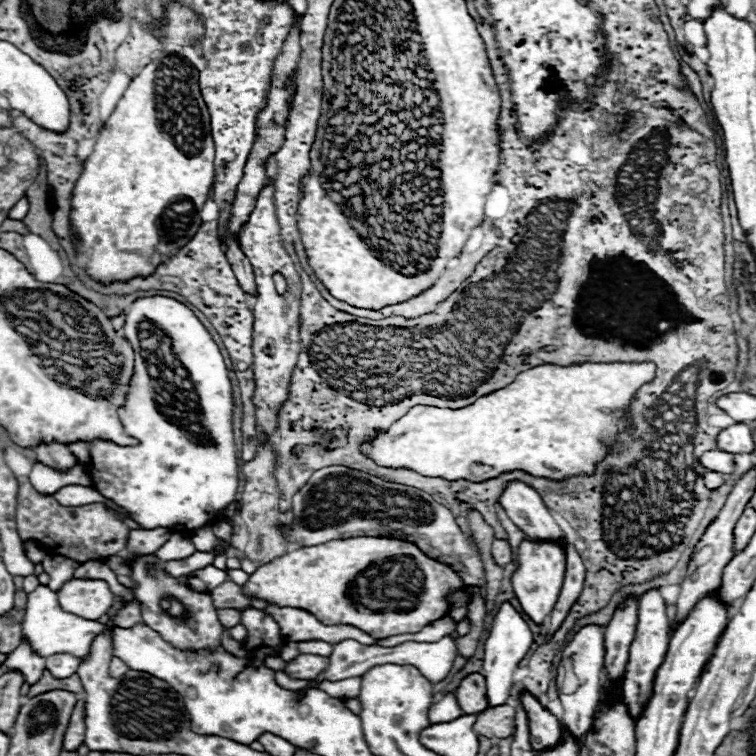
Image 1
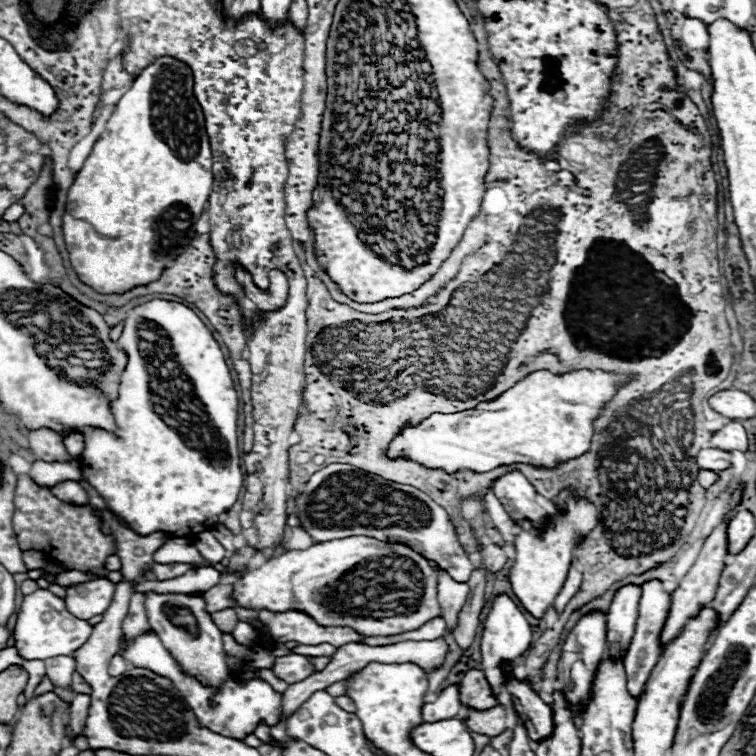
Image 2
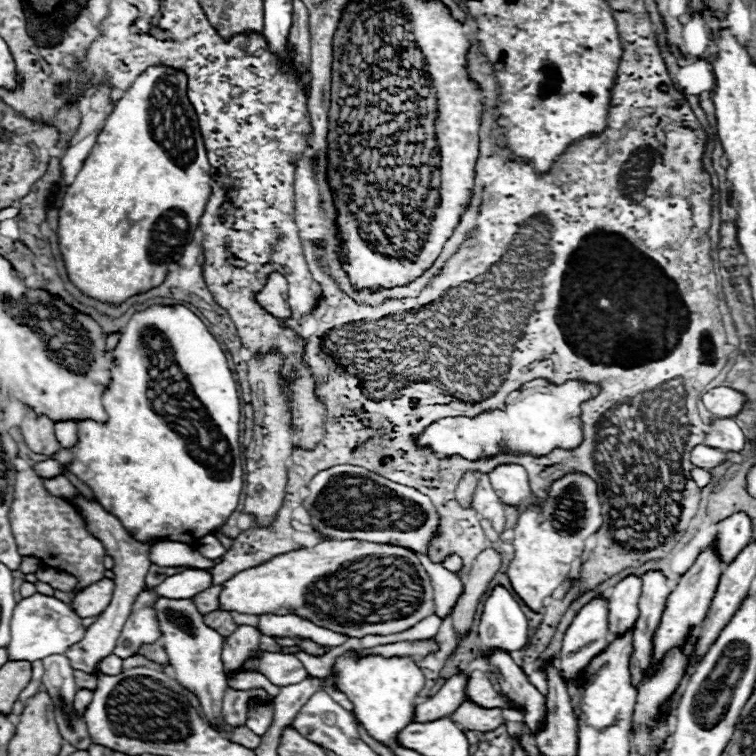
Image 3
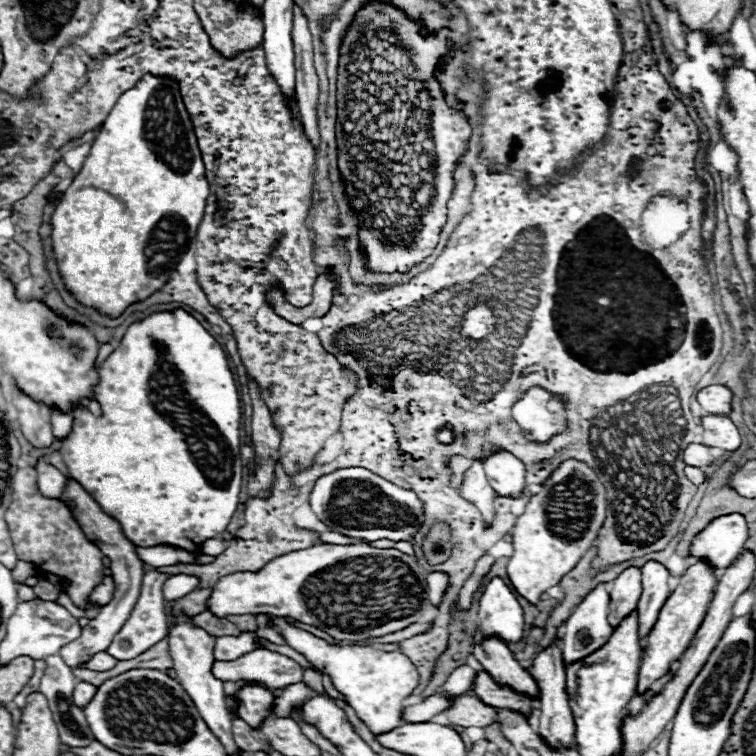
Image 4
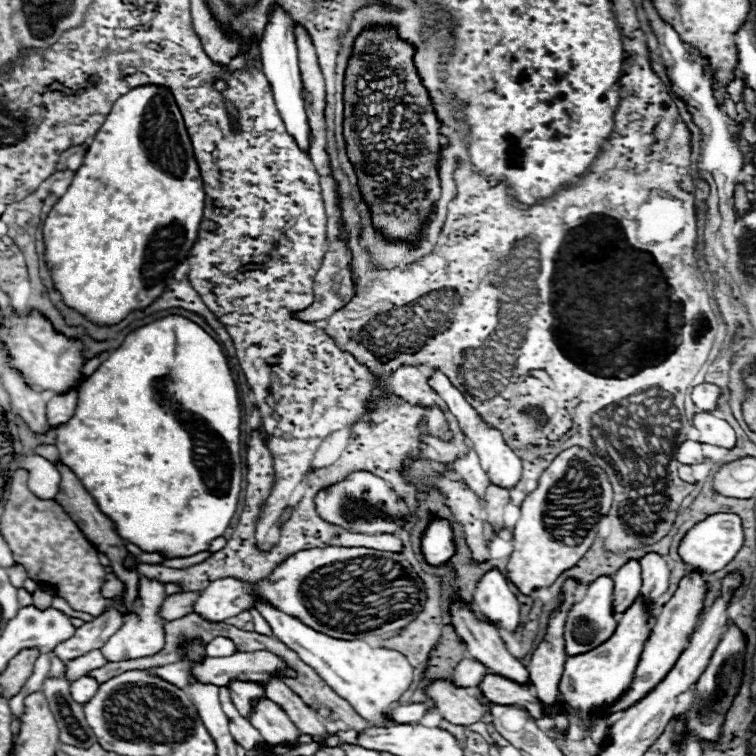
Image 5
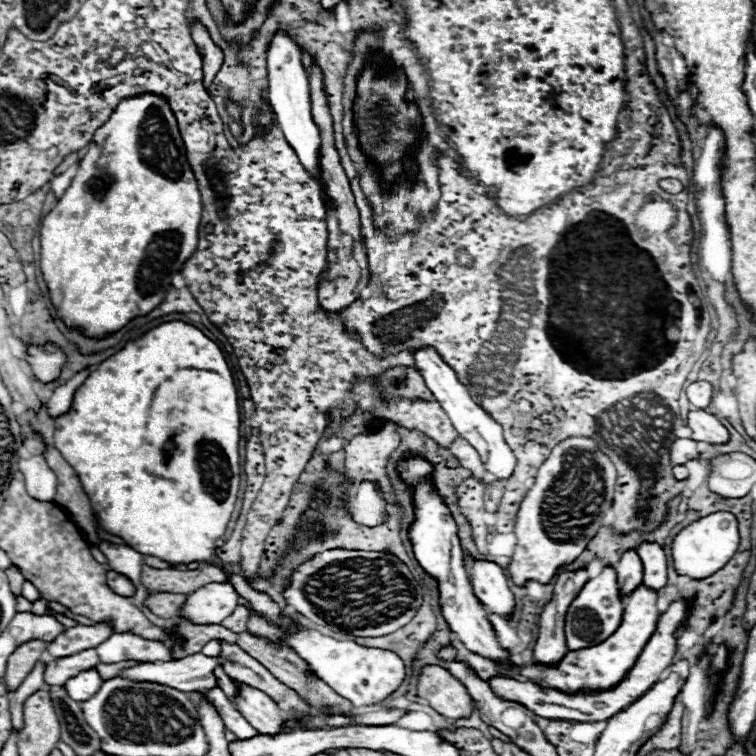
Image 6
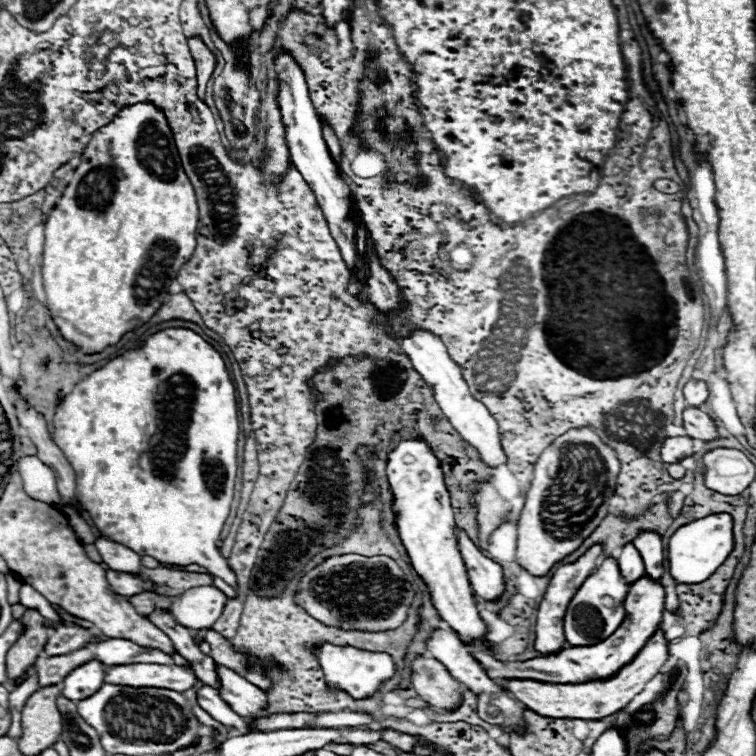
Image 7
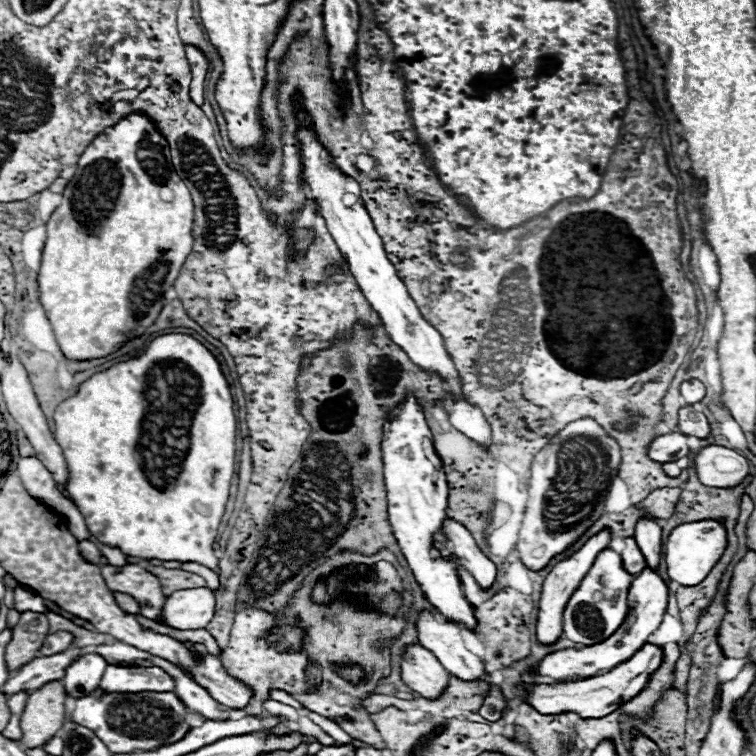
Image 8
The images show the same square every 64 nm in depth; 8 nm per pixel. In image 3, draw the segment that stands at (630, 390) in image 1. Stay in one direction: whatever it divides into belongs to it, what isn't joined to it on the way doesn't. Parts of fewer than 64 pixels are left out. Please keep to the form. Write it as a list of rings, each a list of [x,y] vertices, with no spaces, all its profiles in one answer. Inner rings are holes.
[[[532,380],[530,384],[524,384],[524,388],[514,390],[506,398],[506,408],[504,410],[490,410],[482,412],[476,418],[468,416],[458,416],[458,418],[440,418],[434,420],[430,426],[424,428],[420,436],[416,436],[418,446],[426,446],[432,452],[436,452],[440,458],[450,458],[450,456],[462,456],[466,460],[478,460],[478,458],[494,458],[500,452],[518,452],[518,454],[530,454],[530,456],[548,456],[554,448],[564,448],[564,450],[574,450],[578,444],[584,440],[584,430],[582,430],[582,402],[590,400],[590,396],[598,396],[600,386],[598,384],[586,384],[580,380],[566,380],[566,384],[550,384],[548,380]]]

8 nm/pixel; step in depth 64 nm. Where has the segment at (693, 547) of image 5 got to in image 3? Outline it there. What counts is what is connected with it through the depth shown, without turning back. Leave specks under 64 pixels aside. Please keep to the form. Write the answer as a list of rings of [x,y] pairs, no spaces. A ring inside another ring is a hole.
[[[736,512],[736,514],[728,516],[726,520],[722,520],[718,524],[718,532],[716,532],[714,540],[718,544],[722,562],[734,560],[738,556],[738,552],[742,552],[742,548],[746,548],[752,540],[750,516],[744,512]]]

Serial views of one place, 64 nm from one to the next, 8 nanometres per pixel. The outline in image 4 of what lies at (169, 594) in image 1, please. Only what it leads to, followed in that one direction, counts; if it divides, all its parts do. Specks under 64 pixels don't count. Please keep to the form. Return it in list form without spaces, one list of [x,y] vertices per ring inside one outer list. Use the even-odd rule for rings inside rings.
[[[164,608],[166,620],[168,620],[168,646],[170,646],[170,658],[174,662],[174,670],[178,670],[178,682],[182,688],[188,692],[188,696],[194,700],[202,720],[206,720],[208,728],[222,740],[224,748],[228,754],[236,752],[236,744],[232,740],[232,720],[230,714],[226,712],[224,706],[224,682],[214,678],[210,668],[214,666],[214,646],[216,646],[216,636],[210,636],[206,630],[196,628],[192,624],[192,616],[174,616],[172,608]]]

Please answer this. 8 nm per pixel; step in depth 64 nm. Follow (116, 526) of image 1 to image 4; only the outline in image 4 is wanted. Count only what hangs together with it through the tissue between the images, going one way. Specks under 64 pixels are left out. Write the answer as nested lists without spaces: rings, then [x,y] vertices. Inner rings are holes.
[[[28,466],[18,470],[12,488],[14,488],[12,504],[8,506],[4,518],[10,530],[14,550],[18,552],[18,558],[32,562],[42,572],[52,572],[66,578],[68,580],[66,594],[78,608],[84,608],[88,594],[104,578],[104,564],[102,564],[104,554],[92,540],[86,538],[80,524],[74,520],[70,508],[62,500],[46,498],[38,492],[34,468]]]

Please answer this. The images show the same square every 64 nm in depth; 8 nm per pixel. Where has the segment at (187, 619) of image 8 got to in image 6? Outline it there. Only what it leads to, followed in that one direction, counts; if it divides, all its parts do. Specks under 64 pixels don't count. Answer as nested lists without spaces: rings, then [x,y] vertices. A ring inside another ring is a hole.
[[[212,582],[212,584],[198,588],[196,592],[188,594],[188,600],[186,600],[180,616],[190,618],[194,624],[220,624],[224,618],[228,618],[234,612],[234,608],[238,604],[240,604],[238,592],[234,590],[234,586],[230,582]]]

